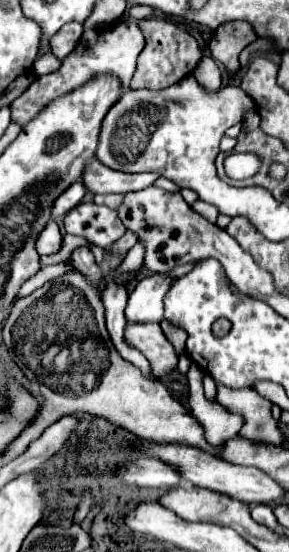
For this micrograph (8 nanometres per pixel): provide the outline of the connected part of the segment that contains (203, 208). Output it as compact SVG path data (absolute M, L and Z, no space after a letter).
M198 200L198 202L192 206L192 210L194 210L194 212L198 212L200 216L204 216L208 222L216 222L216 216L218 216L218 212L216 212L216 208L214 208L212 204Z

